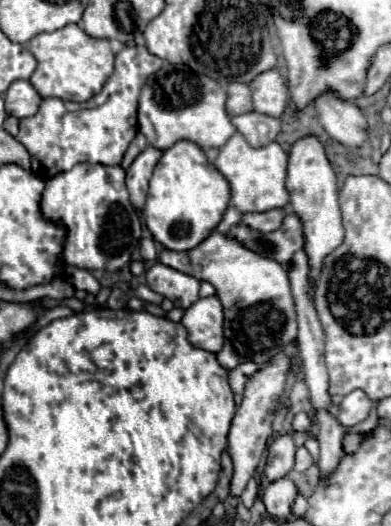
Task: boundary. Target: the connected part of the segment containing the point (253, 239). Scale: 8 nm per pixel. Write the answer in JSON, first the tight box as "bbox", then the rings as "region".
{"bbox":[229,213,305,263],"region":[[[289,213],[281,225],[281,229],[271,231],[271,233],[259,233],[253,231],[245,225],[235,225],[229,229],[229,235],[241,241],[245,247],[253,249],[255,253],[273,257],[275,261],[289,263],[293,253],[305,245],[305,235],[303,235],[303,221],[295,215]]]}

